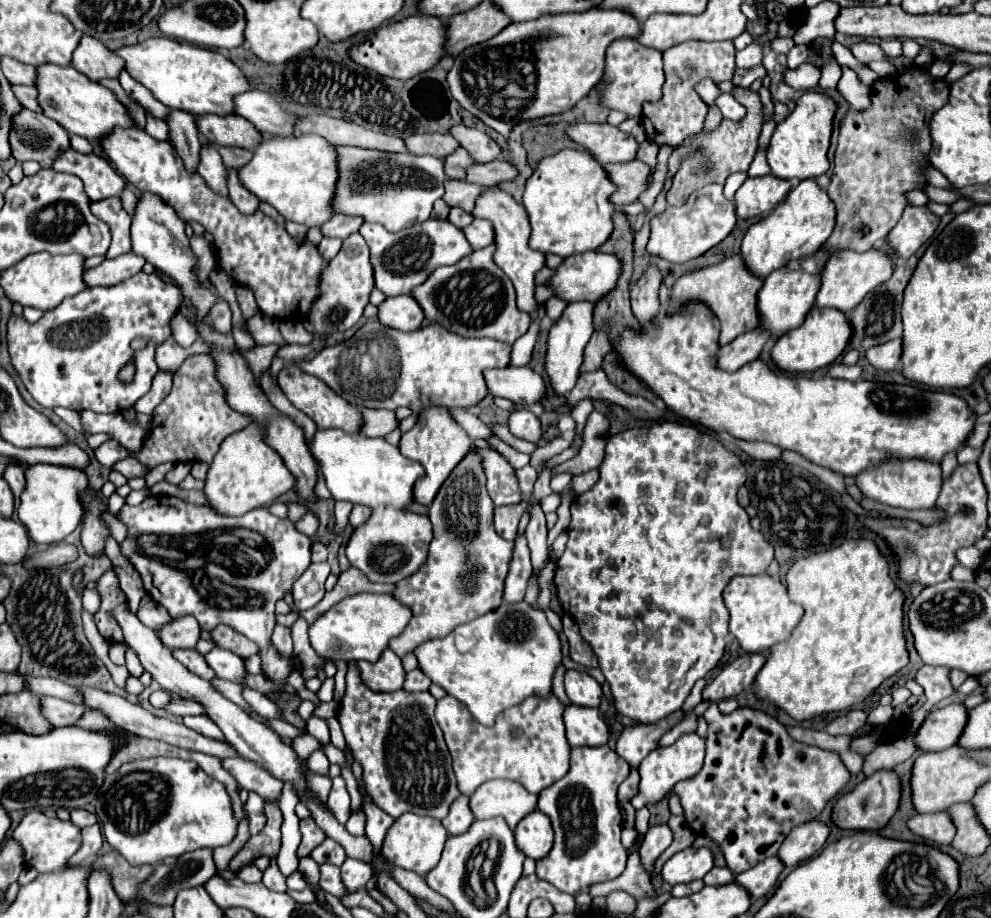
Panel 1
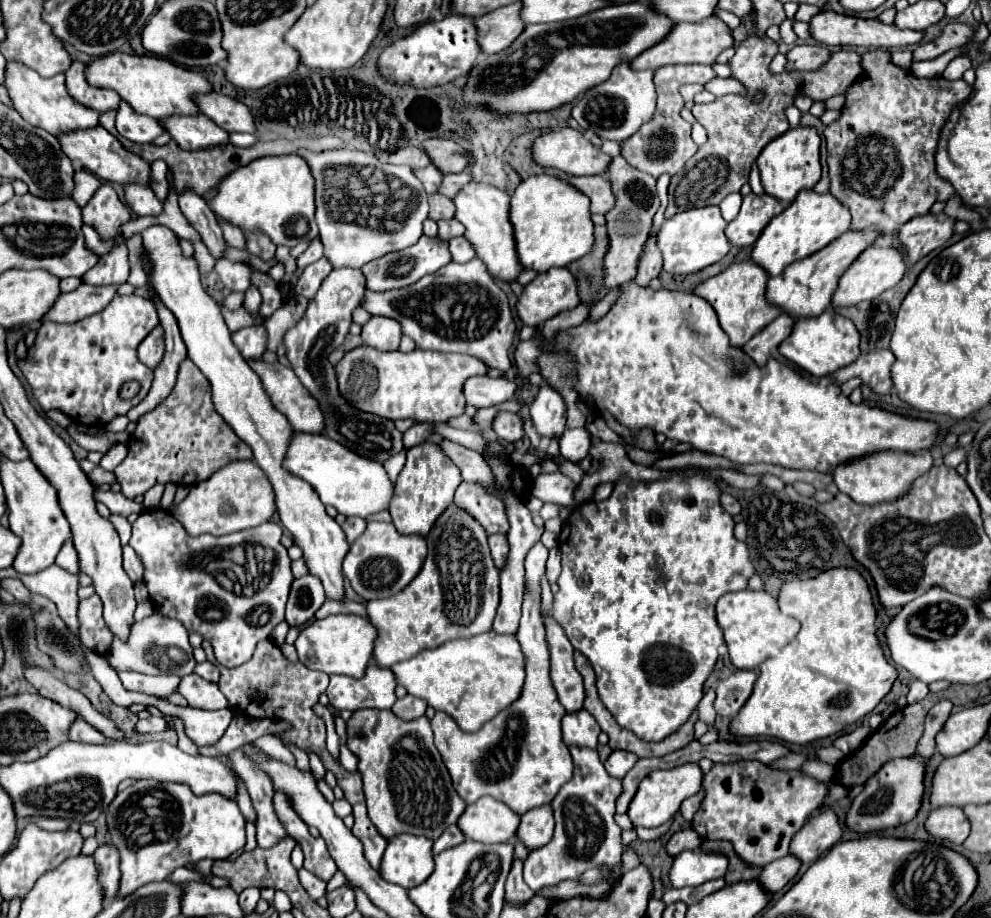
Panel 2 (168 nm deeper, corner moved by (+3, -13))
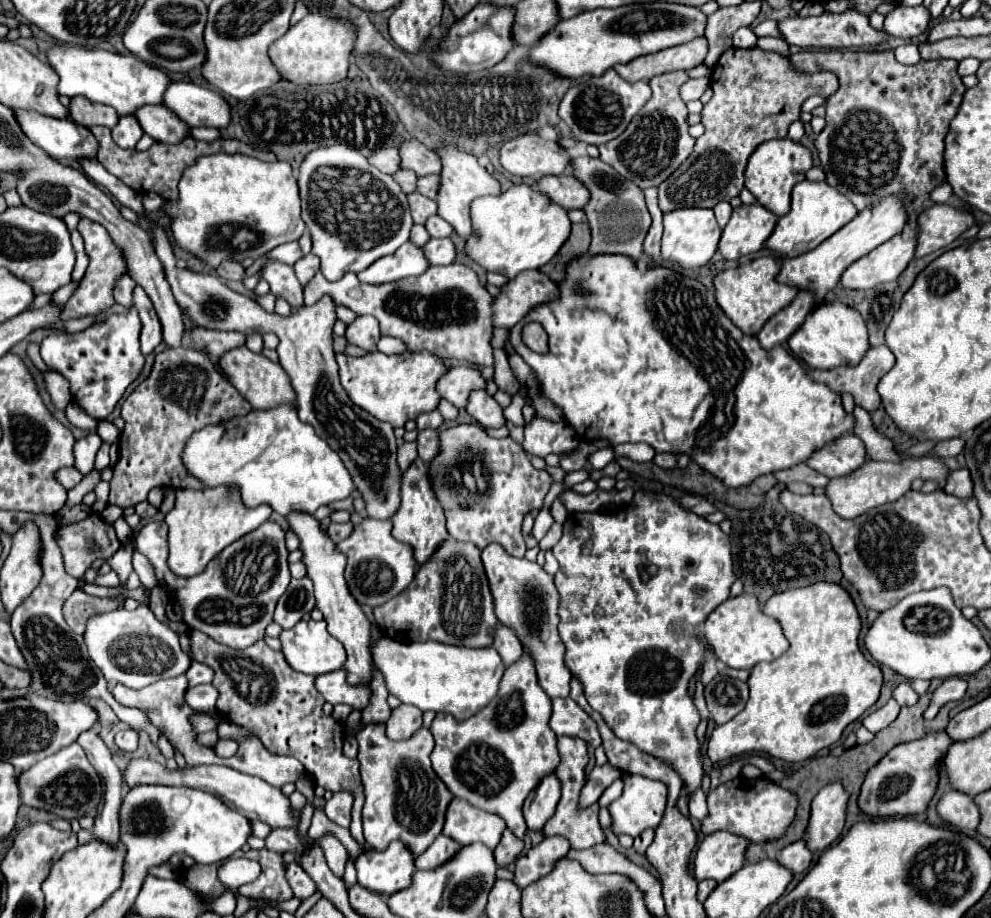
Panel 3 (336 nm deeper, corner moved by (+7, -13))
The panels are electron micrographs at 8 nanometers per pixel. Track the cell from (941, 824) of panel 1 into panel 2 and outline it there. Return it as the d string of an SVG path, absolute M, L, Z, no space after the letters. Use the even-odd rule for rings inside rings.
M940 807L930 811L926 819L926 829L934 837L962 843L970 833L970 821L966 819L962 807Z

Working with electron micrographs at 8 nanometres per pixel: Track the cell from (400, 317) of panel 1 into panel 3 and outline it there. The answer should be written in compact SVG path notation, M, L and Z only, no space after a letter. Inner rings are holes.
M372 315L356 317L356 321L350 323L348 329L346 329L348 343L358 345L364 351L374 351L376 349L376 343L380 341L380 337L382 337L380 325L378 325L376 317L372 317Z

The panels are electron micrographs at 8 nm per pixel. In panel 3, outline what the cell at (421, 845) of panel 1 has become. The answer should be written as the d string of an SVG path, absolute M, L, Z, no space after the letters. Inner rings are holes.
M392 841L388 849L368 849L356 859L358 883L368 891L392 895L412 885L416 871L414 855L402 841Z

